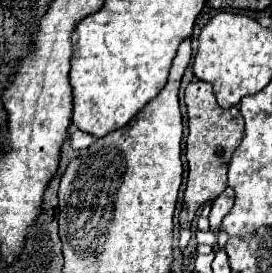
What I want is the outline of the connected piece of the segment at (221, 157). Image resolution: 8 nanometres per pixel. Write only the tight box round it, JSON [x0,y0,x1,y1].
[180,79,244,251]

